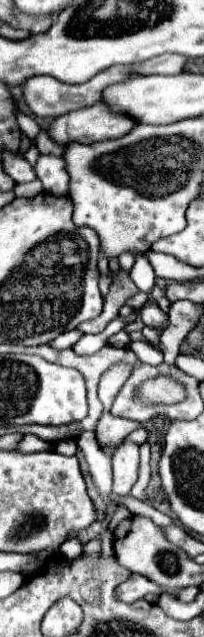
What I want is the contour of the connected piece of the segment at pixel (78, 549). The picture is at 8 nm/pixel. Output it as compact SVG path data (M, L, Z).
M78 537L66 539L66 541L62 543L62 547L60 547L62 555L64 555L64 557L68 557L68 559L72 559L72 557L78 557L78 555L82 553L82 549L84 549L84 543L82 543Z

